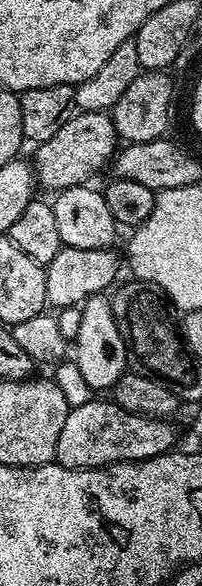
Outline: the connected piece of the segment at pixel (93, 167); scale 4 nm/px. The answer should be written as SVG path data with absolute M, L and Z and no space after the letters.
M75 112L72 119L68 119L68 123L64 123L64 127L60 127L60 131L56 131L56 135L52 135L52 139L41 142L37 146L38 149L32 156L32 168L39 186L42 185L46 189L54 189L53 191L61 191L70 189L73 185L85 185L94 177L102 168L109 166L113 162L120 148L120 138L118 129L114 126L113 116L109 112L100 113L84 113Z

